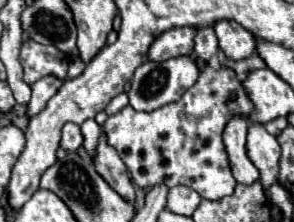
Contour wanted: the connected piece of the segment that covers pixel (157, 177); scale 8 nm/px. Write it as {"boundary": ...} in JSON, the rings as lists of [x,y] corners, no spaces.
{"boundary":[[[206,64],[200,70],[198,82],[186,90],[178,102],[152,112],[138,112],[126,106],[118,114],[108,116],[102,128],[108,136],[108,144],[120,154],[136,186],[154,188],[166,184],[174,188],[182,184],[196,190],[204,200],[218,202],[232,196],[236,188],[222,140],[224,128],[232,118],[248,118],[252,112],[254,102],[236,72],[222,64]]]}

